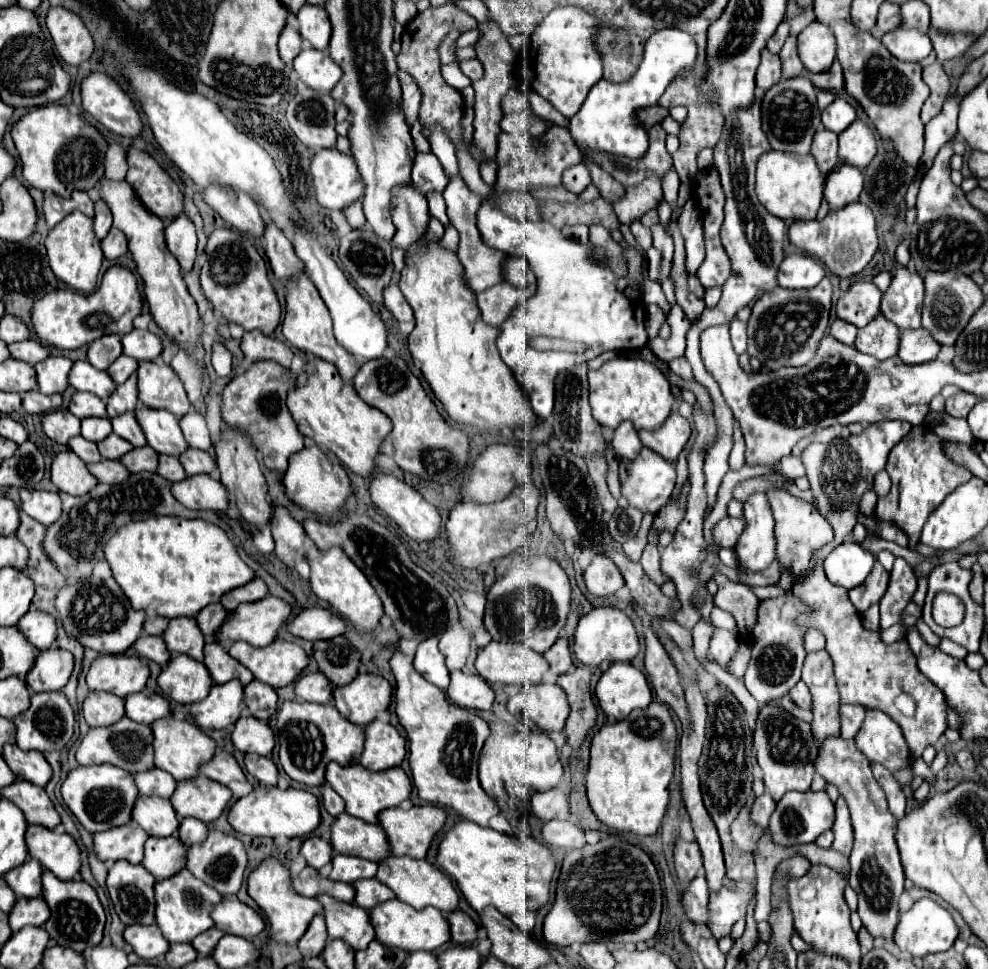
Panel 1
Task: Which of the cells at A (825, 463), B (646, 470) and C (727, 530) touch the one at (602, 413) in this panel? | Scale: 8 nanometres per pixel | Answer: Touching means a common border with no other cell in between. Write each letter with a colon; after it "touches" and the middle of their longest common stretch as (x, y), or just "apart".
A: apart
B: apart
C: apart

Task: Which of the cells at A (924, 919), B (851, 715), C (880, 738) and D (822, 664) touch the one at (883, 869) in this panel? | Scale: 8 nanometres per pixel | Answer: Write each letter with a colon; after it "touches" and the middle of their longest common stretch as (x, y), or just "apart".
A: touches (896, 926)
B: touches (845, 739)
C: touches (861, 751)
D: touches (828, 736)

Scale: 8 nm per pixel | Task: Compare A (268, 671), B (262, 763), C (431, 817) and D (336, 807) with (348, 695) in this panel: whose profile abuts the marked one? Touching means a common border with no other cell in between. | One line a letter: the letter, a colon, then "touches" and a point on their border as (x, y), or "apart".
A: apart
B: apart
C: apart
D: apart

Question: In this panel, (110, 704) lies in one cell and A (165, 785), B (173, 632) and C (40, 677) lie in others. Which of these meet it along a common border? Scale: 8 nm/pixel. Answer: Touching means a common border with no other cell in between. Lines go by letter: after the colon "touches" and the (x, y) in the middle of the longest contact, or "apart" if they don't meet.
A: apart
B: apart
C: apart

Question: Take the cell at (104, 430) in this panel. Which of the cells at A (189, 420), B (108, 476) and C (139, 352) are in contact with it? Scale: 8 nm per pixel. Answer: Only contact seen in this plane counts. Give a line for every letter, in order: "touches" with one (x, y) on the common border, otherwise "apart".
A: apart
B: apart
C: apart

